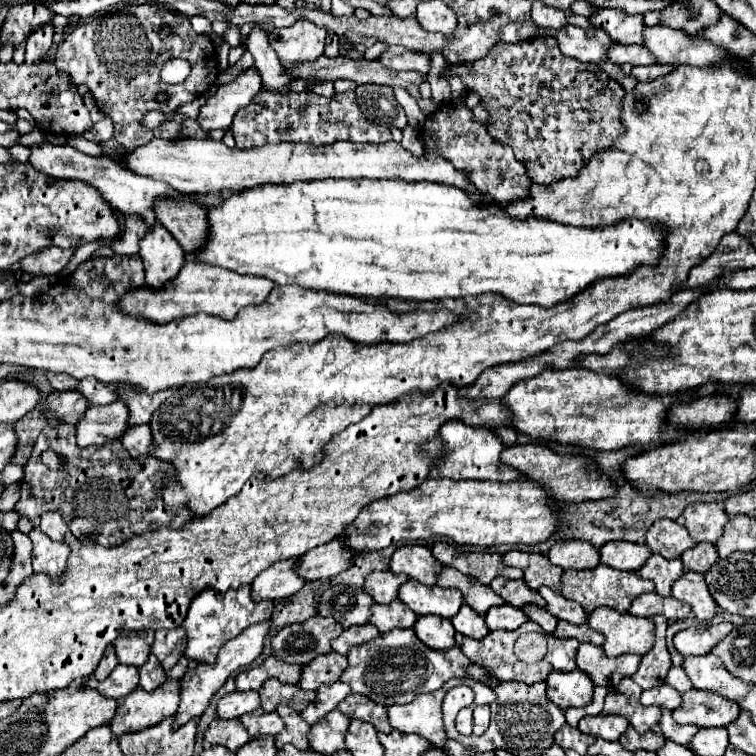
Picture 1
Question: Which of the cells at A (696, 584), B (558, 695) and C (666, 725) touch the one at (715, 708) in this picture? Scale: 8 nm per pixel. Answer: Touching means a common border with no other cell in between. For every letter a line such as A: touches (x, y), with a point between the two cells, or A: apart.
A: apart
B: apart
C: touches (681, 723)

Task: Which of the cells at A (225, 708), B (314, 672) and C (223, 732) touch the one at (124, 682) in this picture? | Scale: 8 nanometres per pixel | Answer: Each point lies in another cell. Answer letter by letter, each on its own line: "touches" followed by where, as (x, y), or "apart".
A: apart
B: apart
C: apart

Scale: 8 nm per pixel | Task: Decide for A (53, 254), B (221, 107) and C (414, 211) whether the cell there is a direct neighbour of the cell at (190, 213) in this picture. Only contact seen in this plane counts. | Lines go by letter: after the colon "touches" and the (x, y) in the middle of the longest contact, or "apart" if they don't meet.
A: apart
B: apart
C: touches (207, 232)

